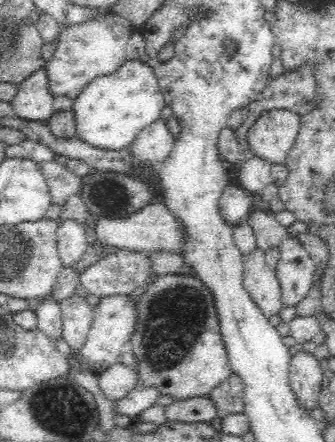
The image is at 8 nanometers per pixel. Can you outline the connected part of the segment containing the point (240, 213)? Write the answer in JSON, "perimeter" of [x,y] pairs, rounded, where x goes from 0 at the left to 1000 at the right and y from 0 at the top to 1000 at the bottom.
{"perimeter":[[[678,419],[654,450],[654,480],[675,507],[699,511],[734,500],[752,457],[740,434],[699,419]]]}

